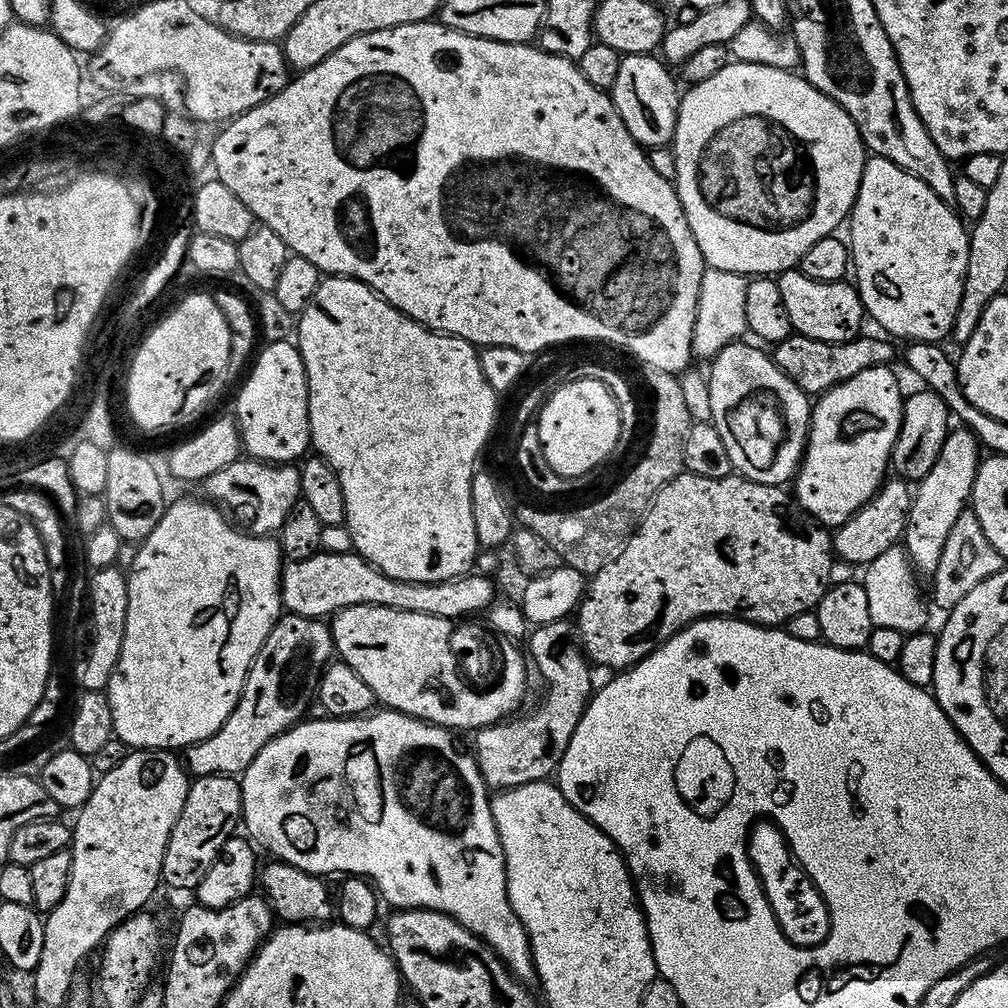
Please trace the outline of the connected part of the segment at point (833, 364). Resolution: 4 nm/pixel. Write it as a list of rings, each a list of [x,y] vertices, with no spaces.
[[[799,334],[787,336],[781,344],[771,349],[770,355],[782,371],[788,375],[802,391],[819,394],[830,390],[843,380],[854,378],[867,368],[879,368],[889,363],[892,348],[887,339],[879,340],[876,336],[861,334],[846,342],[818,342],[818,338],[806,338]]]

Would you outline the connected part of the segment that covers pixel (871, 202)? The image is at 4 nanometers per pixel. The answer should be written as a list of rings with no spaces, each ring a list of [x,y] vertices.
[[[869,155],[864,162],[862,170],[862,182],[858,186],[856,201],[850,213],[850,225],[852,224],[852,240],[850,239],[850,264],[854,269],[854,283],[860,292],[860,300],[864,304],[865,313],[872,316],[889,332],[887,335],[905,336],[908,342],[940,342],[943,336],[947,337],[952,331],[952,323],[958,310],[958,302],[962,298],[962,286],[966,274],[966,262],[968,261],[968,237],[969,229],[965,221],[949,205],[940,200],[940,196],[926,184],[915,177],[914,174],[898,167],[894,162],[885,157]]]

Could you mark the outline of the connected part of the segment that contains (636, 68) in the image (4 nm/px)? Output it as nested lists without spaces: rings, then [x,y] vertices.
[[[639,52],[633,56],[621,55],[618,66],[618,79],[610,90],[610,95],[622,122],[626,122],[626,130],[645,149],[662,148],[672,143],[672,135],[676,133],[678,110],[680,109],[681,89],[676,89],[677,77],[671,76],[669,65],[659,55]]]

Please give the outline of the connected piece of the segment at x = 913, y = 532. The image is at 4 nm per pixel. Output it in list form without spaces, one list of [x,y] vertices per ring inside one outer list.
[[[963,426],[953,427],[946,442],[942,442],[938,462],[934,462],[934,466],[930,466],[930,474],[926,474],[926,478],[915,485],[902,547],[921,577],[931,577],[938,570],[938,558],[942,558],[942,546],[946,546],[946,537],[950,535],[958,514],[969,507],[981,459],[982,445],[975,434]]]

